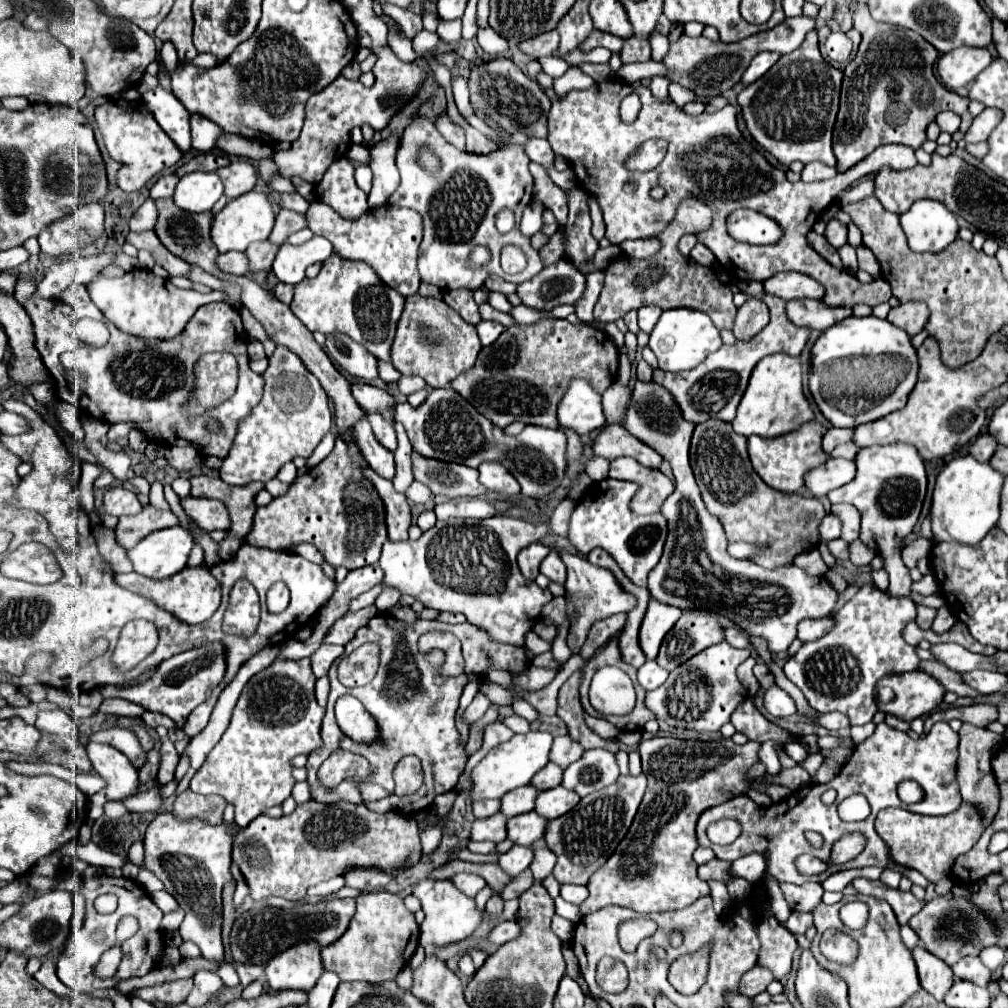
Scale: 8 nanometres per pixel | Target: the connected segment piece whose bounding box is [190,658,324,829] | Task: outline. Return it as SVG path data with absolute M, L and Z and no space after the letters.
M310 658L274 661L256 673L242 689L228 729L192 777L190 789L202 795L222 795L234 805L236 825L242 829L264 813L264 809L282 805L296 783L292 777L292 759L322 747L320 723L324 709L316 701L316 680Z

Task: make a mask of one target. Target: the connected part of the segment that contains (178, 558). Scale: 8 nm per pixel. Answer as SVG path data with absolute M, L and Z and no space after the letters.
M168 527L144 537L128 551L128 559L136 573L152 579L166 579L186 567L192 547L192 535L186 529Z

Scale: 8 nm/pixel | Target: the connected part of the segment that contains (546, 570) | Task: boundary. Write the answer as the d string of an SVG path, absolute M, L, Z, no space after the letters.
M550 551L550 555L540 563L540 573L546 575L550 581L564 585L566 581L566 565L562 563L562 557L558 551Z

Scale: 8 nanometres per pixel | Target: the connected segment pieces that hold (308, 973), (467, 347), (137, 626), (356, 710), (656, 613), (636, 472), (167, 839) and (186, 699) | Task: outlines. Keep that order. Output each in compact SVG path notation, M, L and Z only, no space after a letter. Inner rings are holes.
M298 941L274 955L266 965L266 979L274 991L304 989L310 991L322 977L322 947L318 941Z
M410 295L404 313L398 321L396 339L392 345L392 365L402 375L418 375L430 387L446 387L454 377L474 367L482 349L476 327L466 323L454 309L434 297Z
M130 621L120 633L120 641L114 651L114 663L118 669L128 671L148 657L158 643L158 631L150 621Z
M344 695L336 701L336 719L340 729L346 733L346 737L350 737L354 743L360 743L360 745L384 743L378 723L374 723L374 717L366 713L366 709L356 697Z
M650 599L646 617L640 627L640 647L648 659L656 659L664 635L674 627L680 615L682 611L678 607Z
M632 459L620 461L620 479L632 479L632 481L640 483L640 489L630 503L630 507L638 515L658 511L660 505L666 501L666 497L672 495L672 491L674 491L674 483L668 477L664 477L658 471L650 471ZM622 475L628 475L628 477L622 477Z
M160 813L148 825L144 835L144 869L154 873L166 887L166 891L178 901L186 911L180 925L180 935L184 941L192 941L200 947L206 959L224 959L222 949L222 887L233 879L230 871L232 863L232 837L226 833L224 825L210 825L198 817L182 821L174 813Z
M216 641L170 657L168 661L160 663L148 679L136 685L122 689L114 685L104 685L98 691L102 693L102 697L120 697L142 705L146 711L168 715L178 727L184 727L186 717L192 713L194 707L198 707L202 701L206 701L206 697L210 697L210 689L214 689L214 685L222 681L224 673L226 673L226 645Z

